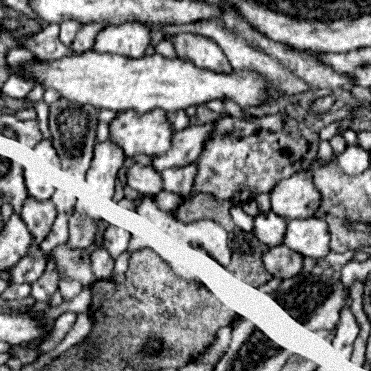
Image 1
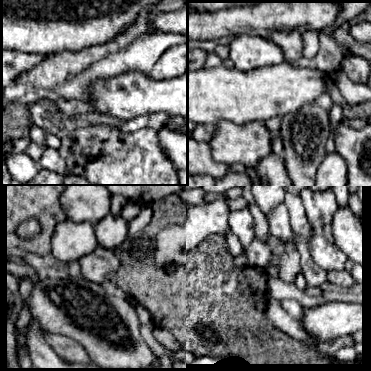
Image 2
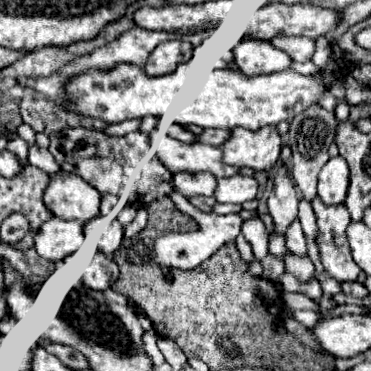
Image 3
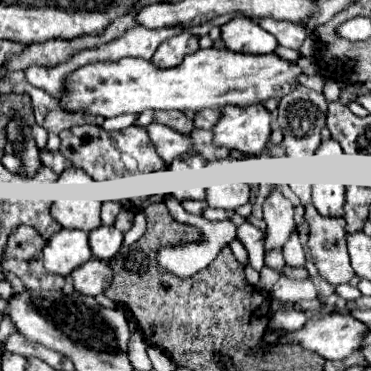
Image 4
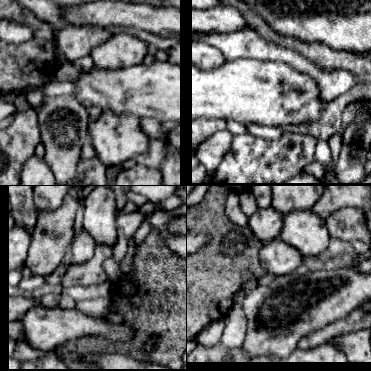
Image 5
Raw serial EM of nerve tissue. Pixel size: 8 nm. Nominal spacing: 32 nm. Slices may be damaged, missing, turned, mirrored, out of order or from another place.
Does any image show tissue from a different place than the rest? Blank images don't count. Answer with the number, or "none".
none

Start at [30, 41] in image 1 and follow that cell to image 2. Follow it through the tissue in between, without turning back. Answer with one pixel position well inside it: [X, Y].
[328, 59]

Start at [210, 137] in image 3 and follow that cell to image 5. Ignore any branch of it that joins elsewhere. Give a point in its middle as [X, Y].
[152, 129]

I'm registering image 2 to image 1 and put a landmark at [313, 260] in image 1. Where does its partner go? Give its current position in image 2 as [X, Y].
[68, 264]

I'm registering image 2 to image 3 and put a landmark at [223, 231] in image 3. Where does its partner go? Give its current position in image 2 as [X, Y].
[211, 221]

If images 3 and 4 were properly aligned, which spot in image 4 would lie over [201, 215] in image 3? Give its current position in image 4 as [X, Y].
[198, 221]

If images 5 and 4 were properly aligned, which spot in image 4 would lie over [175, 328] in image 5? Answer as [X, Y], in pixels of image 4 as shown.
[203, 347]

